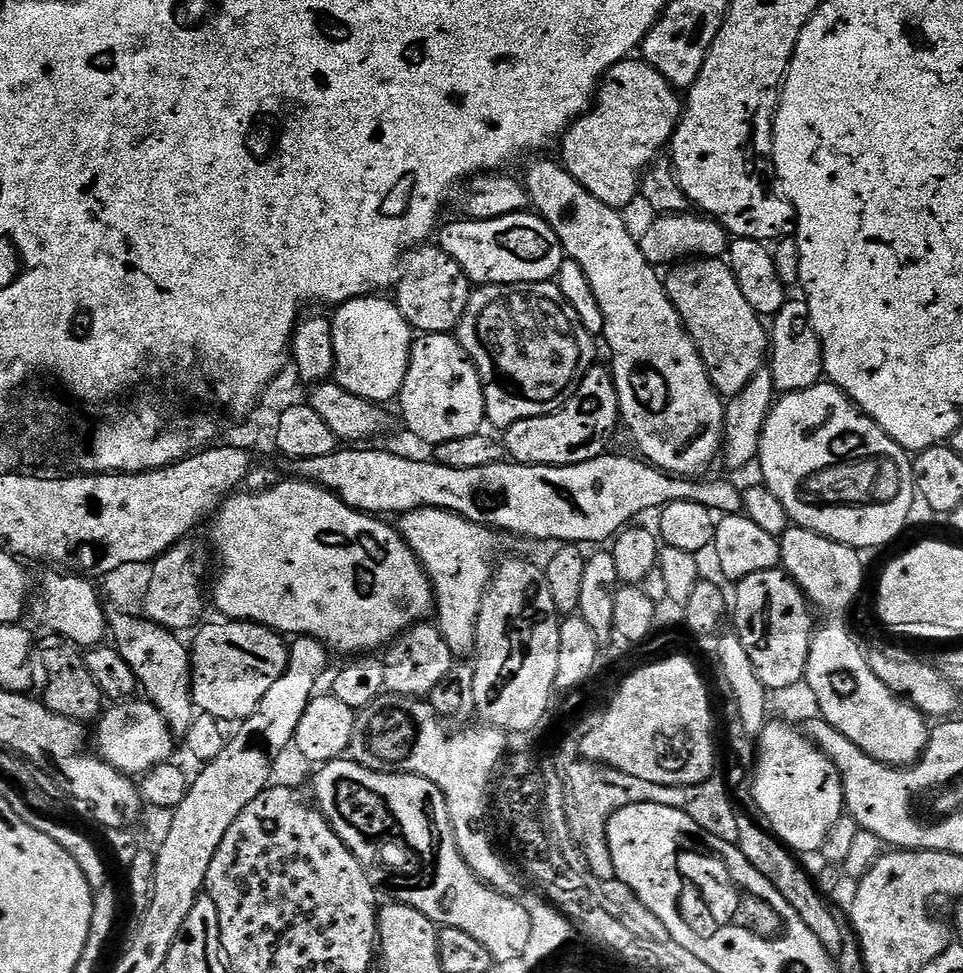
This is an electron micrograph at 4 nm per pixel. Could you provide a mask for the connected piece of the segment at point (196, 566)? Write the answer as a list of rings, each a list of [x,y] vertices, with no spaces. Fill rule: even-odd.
[[[188,542],[175,544],[173,548],[157,556],[150,588],[142,601],[142,616],[175,634],[183,634],[200,616],[204,608],[204,567],[208,556],[202,549],[192,549]]]

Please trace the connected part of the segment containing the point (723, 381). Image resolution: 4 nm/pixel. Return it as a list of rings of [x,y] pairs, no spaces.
[[[692,258],[687,262],[677,263],[671,271],[673,272],[666,276],[668,297],[678,310],[685,330],[696,343],[712,385],[721,397],[737,396],[742,386],[746,386],[746,382],[750,382],[750,378],[754,378],[754,374],[758,374],[758,370],[765,367],[766,357],[770,352],[770,332],[765,321],[750,306],[750,302],[746,302],[742,290],[738,290],[734,274],[723,259]]]

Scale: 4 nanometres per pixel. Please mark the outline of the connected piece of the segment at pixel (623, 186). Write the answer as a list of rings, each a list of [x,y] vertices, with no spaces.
[[[629,58],[618,62],[600,81],[595,101],[583,116],[576,117],[559,141],[559,159],[564,169],[577,180],[581,186],[598,202],[606,202],[606,206],[621,210],[638,196],[638,185],[642,173],[657,159],[660,151],[669,147],[676,127],[680,125],[682,100],[677,89],[673,88],[654,66],[650,66],[642,58]]]

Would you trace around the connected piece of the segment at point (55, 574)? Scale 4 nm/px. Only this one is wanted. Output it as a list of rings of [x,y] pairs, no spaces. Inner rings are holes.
[[[48,570],[40,584],[40,593],[35,593],[35,603],[31,605],[30,616],[40,620],[40,624],[53,636],[69,640],[81,650],[103,645],[109,631],[108,618],[101,593],[91,579],[79,574],[65,574],[60,570]],[[97,590],[97,593],[96,593]],[[37,600],[37,604],[36,604]],[[100,602],[102,605],[100,605]]]

